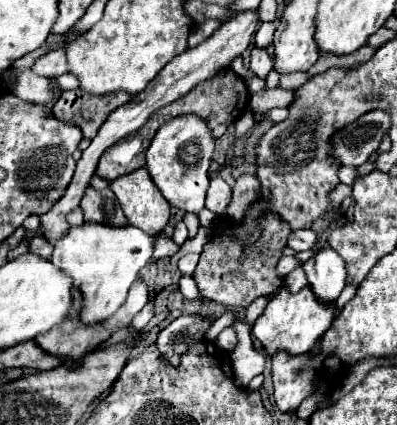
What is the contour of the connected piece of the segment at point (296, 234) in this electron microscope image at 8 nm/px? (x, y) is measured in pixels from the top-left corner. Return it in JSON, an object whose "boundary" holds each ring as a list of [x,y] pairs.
{"boundary":[[[292,230],[290,238],[288,238],[288,246],[296,252],[300,250],[310,250],[316,244],[318,236],[312,230]]]}

